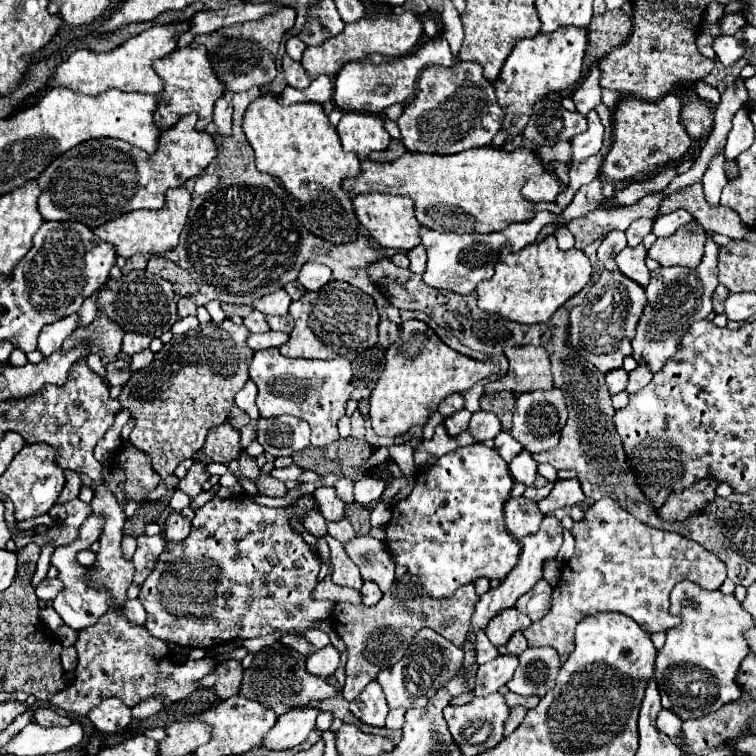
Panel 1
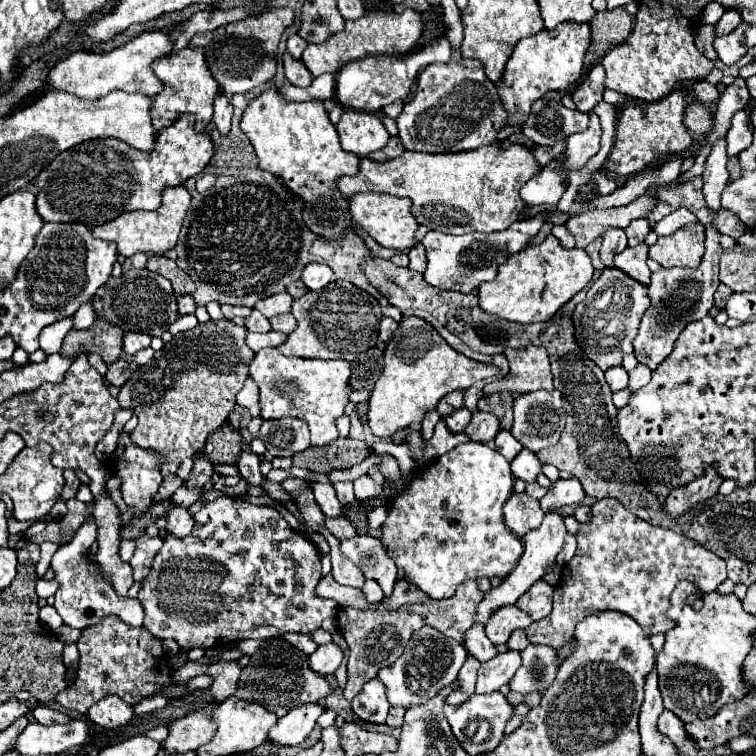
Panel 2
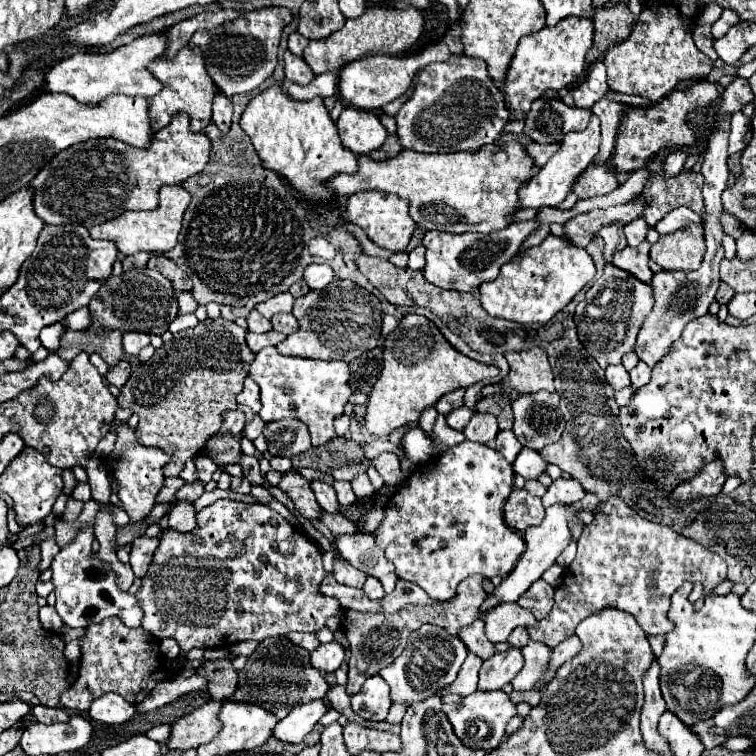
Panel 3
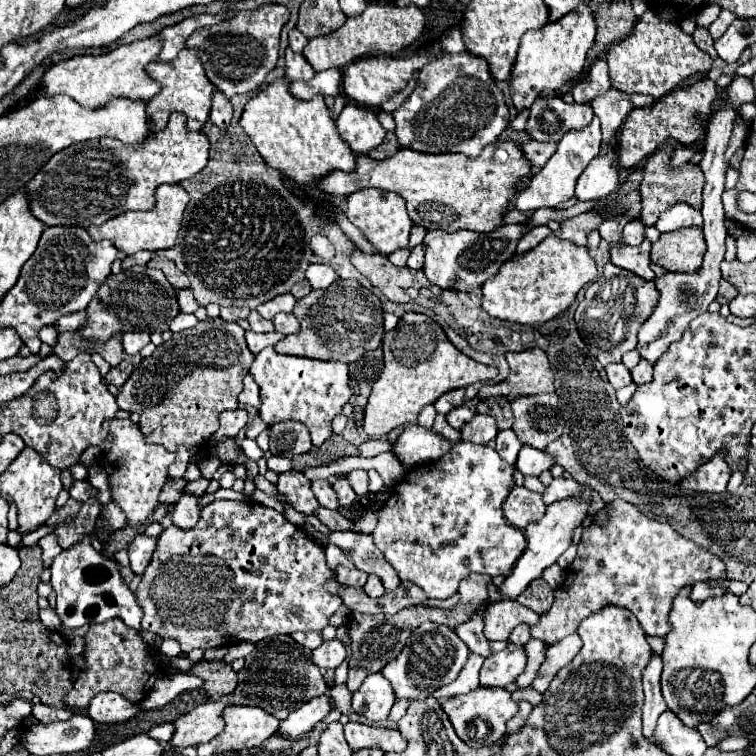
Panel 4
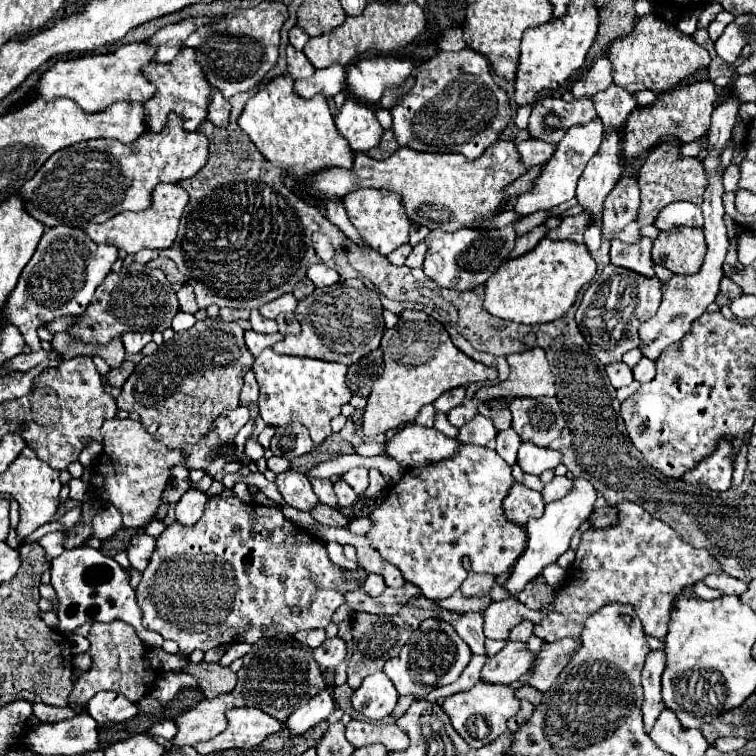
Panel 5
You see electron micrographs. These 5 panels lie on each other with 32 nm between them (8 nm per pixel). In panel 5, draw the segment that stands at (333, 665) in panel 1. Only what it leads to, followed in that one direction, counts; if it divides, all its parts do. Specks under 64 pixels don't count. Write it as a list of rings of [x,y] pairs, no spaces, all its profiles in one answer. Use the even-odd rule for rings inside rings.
[[[338,636],[334,638],[326,638],[316,650],[314,650],[314,658],[316,662],[326,668],[326,670],[332,670],[336,668],[346,656],[346,642]]]

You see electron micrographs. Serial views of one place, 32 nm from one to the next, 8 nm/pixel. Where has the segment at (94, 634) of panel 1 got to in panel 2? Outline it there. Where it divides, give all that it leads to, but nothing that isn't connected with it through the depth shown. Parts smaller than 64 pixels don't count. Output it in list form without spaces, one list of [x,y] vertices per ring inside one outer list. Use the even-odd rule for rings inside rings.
[[[106,616],[96,626],[88,626],[86,630],[82,630],[78,650],[80,650],[78,678],[70,688],[60,692],[56,702],[66,710],[76,710],[80,714],[86,714],[92,702],[100,700],[106,694],[118,694],[126,704],[136,706],[140,700],[152,696],[162,686],[186,682],[206,672],[206,664],[188,662],[176,668],[172,676],[172,668],[162,650],[162,642],[150,636],[146,628],[126,626],[118,616]]]

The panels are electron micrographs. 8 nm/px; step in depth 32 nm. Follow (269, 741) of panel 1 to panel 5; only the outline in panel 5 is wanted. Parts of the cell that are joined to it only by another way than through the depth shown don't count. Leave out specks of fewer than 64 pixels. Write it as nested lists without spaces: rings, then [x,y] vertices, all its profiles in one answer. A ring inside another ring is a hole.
[[[324,688],[320,694],[316,694],[312,700],[308,700],[308,704],[304,704],[294,714],[290,714],[290,718],[286,720],[286,728],[292,734],[304,734],[318,722],[326,720],[334,710],[336,710],[336,702],[332,698],[332,692],[328,688]]]

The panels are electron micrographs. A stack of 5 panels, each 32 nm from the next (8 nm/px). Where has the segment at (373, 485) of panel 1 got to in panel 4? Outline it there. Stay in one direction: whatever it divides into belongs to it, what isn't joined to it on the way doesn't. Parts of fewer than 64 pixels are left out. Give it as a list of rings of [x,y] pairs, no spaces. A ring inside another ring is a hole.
[[[352,470],[346,480],[350,482],[350,486],[354,488],[354,492],[358,496],[364,496],[369,493],[369,478],[368,474],[364,474],[364,470]]]

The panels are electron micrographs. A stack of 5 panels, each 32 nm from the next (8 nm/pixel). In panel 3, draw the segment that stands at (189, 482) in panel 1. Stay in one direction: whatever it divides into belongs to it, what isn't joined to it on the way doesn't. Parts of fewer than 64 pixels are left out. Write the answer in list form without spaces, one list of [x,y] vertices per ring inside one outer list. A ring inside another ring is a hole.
[[[204,454],[202,456],[196,456],[194,462],[196,462],[196,468],[198,468],[198,480],[210,482],[212,480],[212,474],[218,468],[218,464],[210,456],[204,456]]]

